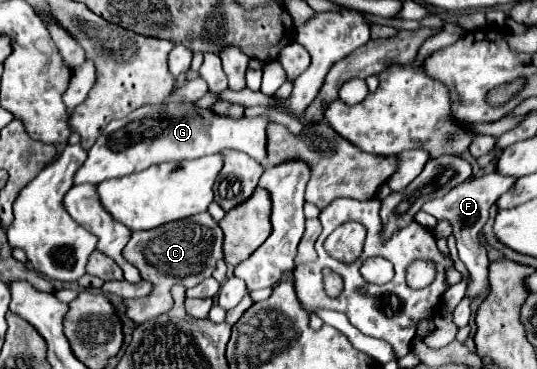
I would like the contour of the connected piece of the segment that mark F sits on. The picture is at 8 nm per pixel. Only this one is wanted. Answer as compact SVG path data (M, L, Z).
M493 173L493 175L483 175L483 177L473 177L461 185L457 185L455 189L451 189L445 197L441 199L433 199L429 203L425 203L421 209L431 213L433 217L437 217L439 221L441 219L449 219L453 223L453 233L455 233L455 239L457 239L457 251L459 251L459 259L465 263L469 275L471 275L471 281L467 285L467 293L465 297L461 299L461 303L455 307L453 311L453 321L459 325L459 327L465 327L468 325L469 317L471 317L471 303L483 295L489 287L487 283L487 265L489 265L489 259L487 259L487 247L485 245L479 245L481 237L481 229L483 225L487 223L489 219L489 209L491 205L495 205L495 201L507 193L513 185L515 185L517 177L507 177L507 175L501 175L501 173Z

